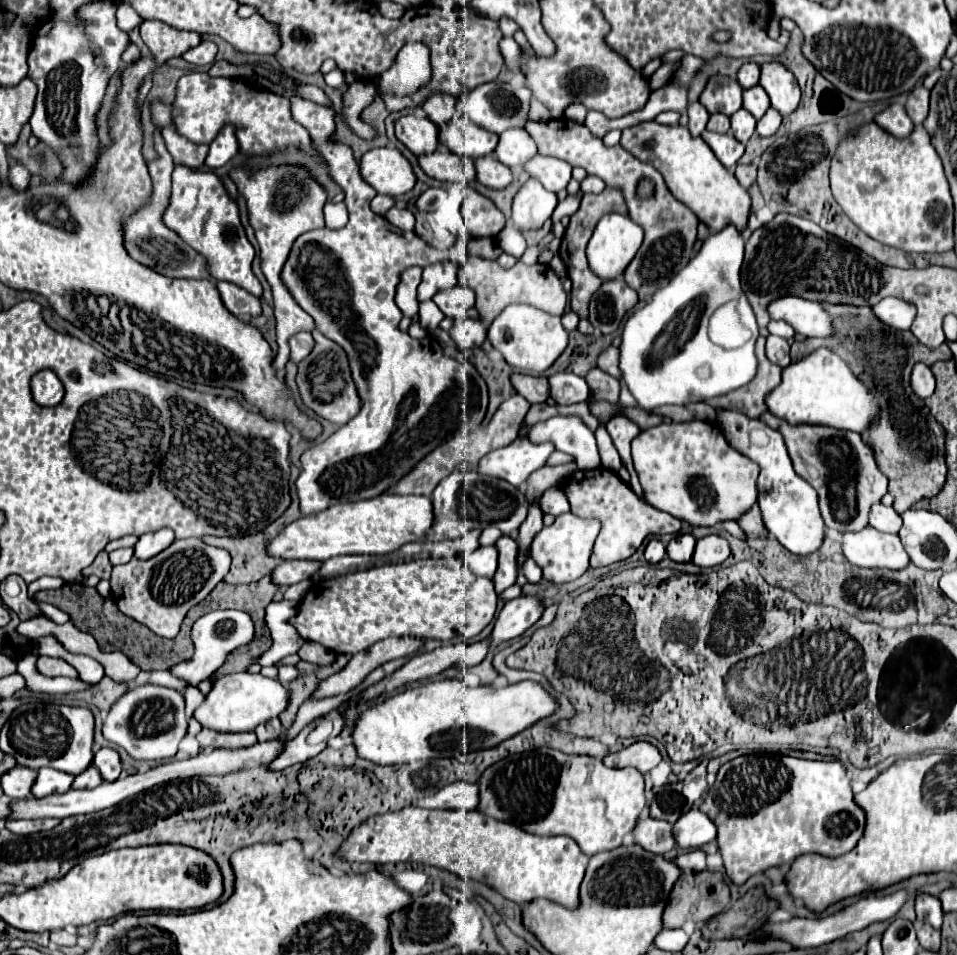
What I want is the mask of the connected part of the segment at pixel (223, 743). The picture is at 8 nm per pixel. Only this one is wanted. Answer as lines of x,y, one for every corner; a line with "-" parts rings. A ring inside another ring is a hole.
200,730
196,736
200,742
200,748
240,748
240,746
252,746
256,744
254,732
242,732
242,734
220,734
214,730

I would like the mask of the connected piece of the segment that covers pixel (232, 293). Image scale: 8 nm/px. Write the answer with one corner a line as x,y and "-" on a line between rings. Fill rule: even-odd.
218,282
216,284
222,296
224,306
239,318
252,318
261,314
261,307
255,307
255,302
258,302
256,296
252,296
245,289
230,284
230,282

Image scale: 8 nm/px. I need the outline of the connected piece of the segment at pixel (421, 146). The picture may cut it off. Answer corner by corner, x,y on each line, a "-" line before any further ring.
414,114
396,120
396,138
416,156
432,154
440,146
436,124
428,118
418,118

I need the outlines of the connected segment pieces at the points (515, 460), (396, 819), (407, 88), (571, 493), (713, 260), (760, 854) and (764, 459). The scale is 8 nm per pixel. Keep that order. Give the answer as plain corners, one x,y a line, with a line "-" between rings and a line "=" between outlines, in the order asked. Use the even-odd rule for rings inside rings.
520,436
512,444
486,454
478,464
478,472
522,486
534,470
546,466
546,460
554,450
556,448
550,442
534,444
528,436
=
408,806
398,812
388,812
388,814
368,818
344,840
340,854
342,854
342,858
346,858
350,862
430,864
430,866
454,872
464,880
472,878
478,882
486,882
488,886
498,890
504,898
514,900
518,904
526,904
536,898
546,898
546,900
554,900
566,908
574,908
580,904
580,882
584,878
584,870
588,868
588,856
582,854
580,846
568,836
528,834
528,832
520,830
518,826
500,822
496,818
488,818
488,816
480,814
478,810
474,810
474,812
424,810
424,808
416,808
416,806
=
406,44
396,56
396,62
379,76
376,88
380,94
410,96
432,78
428,48
424,44
=
598,426
596,442
600,448
600,458
602,458
604,468
598,468
592,472
576,472
566,480
566,494
568,494
568,502
572,504
572,512
582,518
598,518
602,522
602,530
596,538
594,552
590,558
592,568
626,560
640,548
640,544
646,536
676,534
676,532
680,532
680,526
682,526
682,522
678,518
674,518
666,512
660,512
660,510
652,508
650,504
642,502
632,492
632,488
620,480
620,476
616,472
622,468
622,460
620,460
618,450
614,448
612,438
604,426
=
726,226
702,244
700,252
668,282
668,286
656,290
646,306
626,320
620,342
620,382
630,390
642,410
652,412
666,404
684,406
702,402
752,382
758,368
754,346
760,328
740,286
742,262
744,238
734,226
-
730,300
738,300
740,306
746,306
738,306
738,310
750,314
750,320
742,320
742,330
748,332
748,340
742,348
722,352
724,348
712,344
708,338
708,318
=
754,752
724,764
716,784
704,794
700,810
708,814
718,828
718,848
724,858
726,874
734,884
744,884
756,872
764,872
772,866
792,864
798,856
808,852
822,856
848,854
862,838
866,826
866,814
854,802
850,776
840,760
800,760
774,752
=
732,410
718,412
718,428
734,450
760,466
758,504
768,532
792,554
812,554
818,550
824,538
824,520
818,510
818,496
816,490
794,472
782,434
766,426
762,420
752,420

